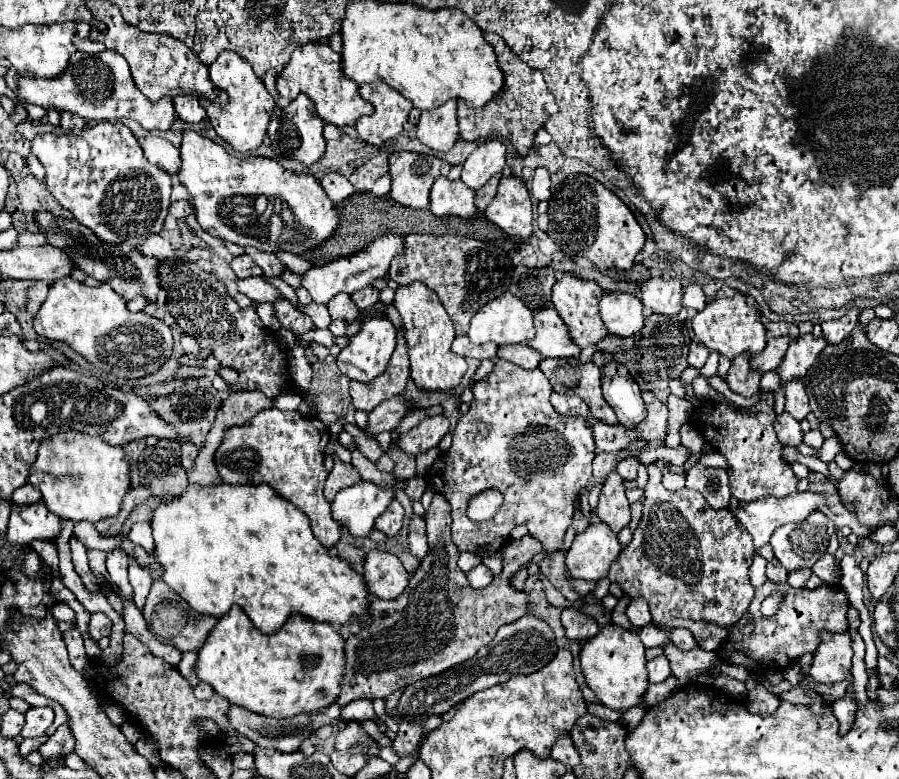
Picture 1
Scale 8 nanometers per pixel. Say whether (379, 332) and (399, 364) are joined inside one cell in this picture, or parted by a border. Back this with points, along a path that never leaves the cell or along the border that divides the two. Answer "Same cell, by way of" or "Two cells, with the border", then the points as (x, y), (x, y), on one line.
Two cells, with the border (352, 381), (371, 382), (371, 380), (385, 372), (396, 348), (397, 331)

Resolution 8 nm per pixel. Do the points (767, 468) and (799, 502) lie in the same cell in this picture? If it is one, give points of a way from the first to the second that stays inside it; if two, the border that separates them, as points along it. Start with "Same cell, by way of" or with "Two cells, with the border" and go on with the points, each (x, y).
Two cells, with the border (740, 502), (752, 502), (767, 496), (781, 499), (797, 491)

